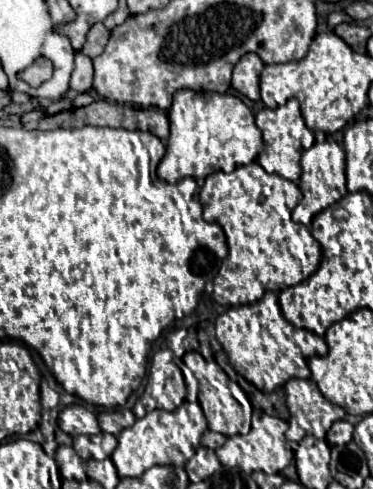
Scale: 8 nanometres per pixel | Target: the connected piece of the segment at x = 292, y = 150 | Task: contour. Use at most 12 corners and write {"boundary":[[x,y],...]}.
{"boundary":[[296,99],[262,109],[258,163],[292,183],[315,143]]}

